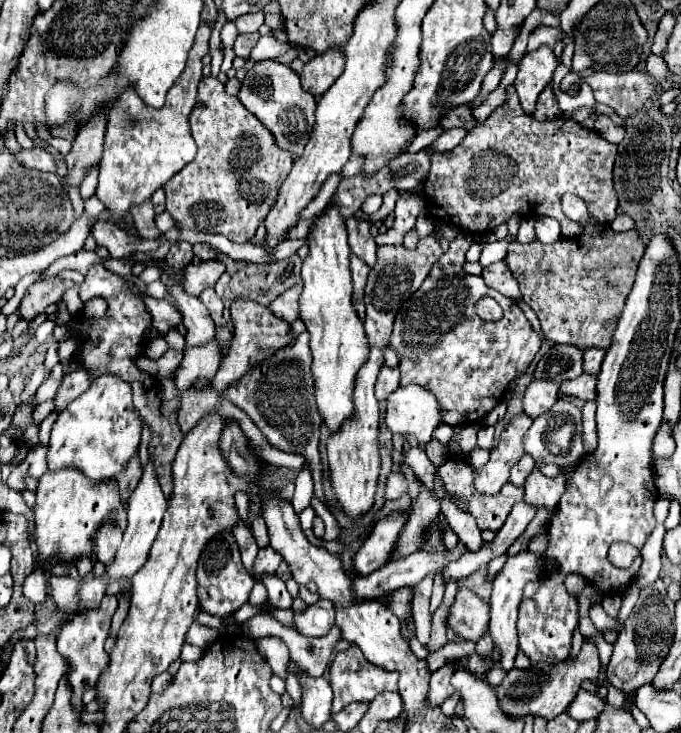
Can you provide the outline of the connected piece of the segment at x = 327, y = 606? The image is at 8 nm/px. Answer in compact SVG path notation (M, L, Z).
M319 600L307 606L303 612L293 614L293 624L299 634L319 638L328 634L335 624L335 606L331 600Z

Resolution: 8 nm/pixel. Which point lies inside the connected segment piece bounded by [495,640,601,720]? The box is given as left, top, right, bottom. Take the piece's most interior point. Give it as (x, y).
(547, 694)

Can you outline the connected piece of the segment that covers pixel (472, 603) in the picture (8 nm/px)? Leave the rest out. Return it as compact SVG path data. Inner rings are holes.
M459 588L455 604L451 606L447 624L463 638L477 642L487 634L487 602L467 588Z

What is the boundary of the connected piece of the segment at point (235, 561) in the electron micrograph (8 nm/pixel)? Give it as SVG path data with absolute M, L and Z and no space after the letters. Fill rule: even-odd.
M229 532L219 534L205 546L205 550L199 558L197 582L199 582L199 606L201 606L201 610L205 610L213 616L229 616L249 600L255 580L241 564L239 546L237 546L233 534L229 534Z

